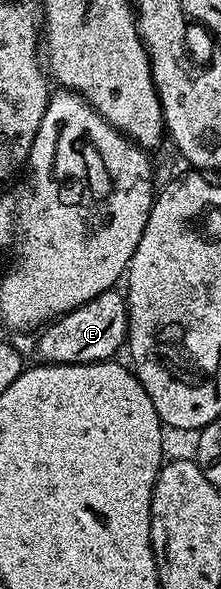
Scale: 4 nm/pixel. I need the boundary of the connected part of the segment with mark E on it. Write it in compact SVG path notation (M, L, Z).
M119 290L102 292L73 311L52 319L42 332L38 359L44 364L100 364L102 360L112 359L127 342L126 295Z

